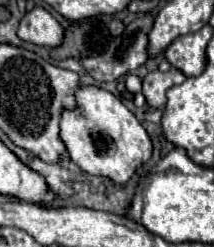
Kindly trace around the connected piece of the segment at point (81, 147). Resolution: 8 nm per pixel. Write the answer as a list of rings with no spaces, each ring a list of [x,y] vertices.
[[[83,86],[77,90],[77,108],[63,112],[61,138],[67,146],[69,158],[79,164],[83,172],[105,176],[117,184],[127,184],[135,170],[153,154],[153,142],[133,112],[129,112],[115,94],[95,86]]]

